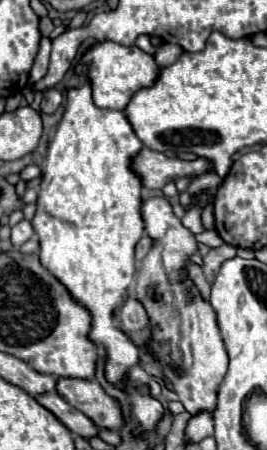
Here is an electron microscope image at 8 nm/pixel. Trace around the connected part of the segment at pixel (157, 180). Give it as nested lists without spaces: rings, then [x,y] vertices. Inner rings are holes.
[[[143,147],[131,159],[131,171],[141,179],[141,185],[147,189],[161,189],[169,181],[175,181],[185,175],[203,175],[209,169],[211,169],[211,161],[203,157],[197,161],[171,159],[147,147]]]

